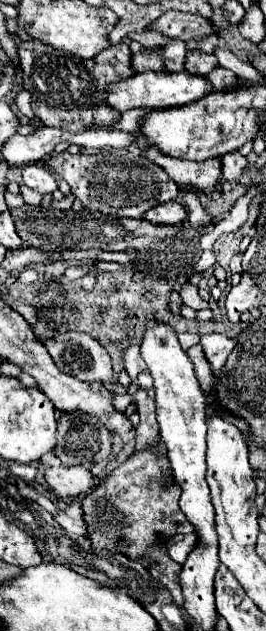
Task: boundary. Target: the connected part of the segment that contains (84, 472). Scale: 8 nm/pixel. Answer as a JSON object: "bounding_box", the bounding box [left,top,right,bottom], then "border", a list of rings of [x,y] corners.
{"bounding_box":[44,465,94,497],"border":[[[80,465],[46,469],[44,479],[58,497],[80,497],[94,487],[92,473]]]}

